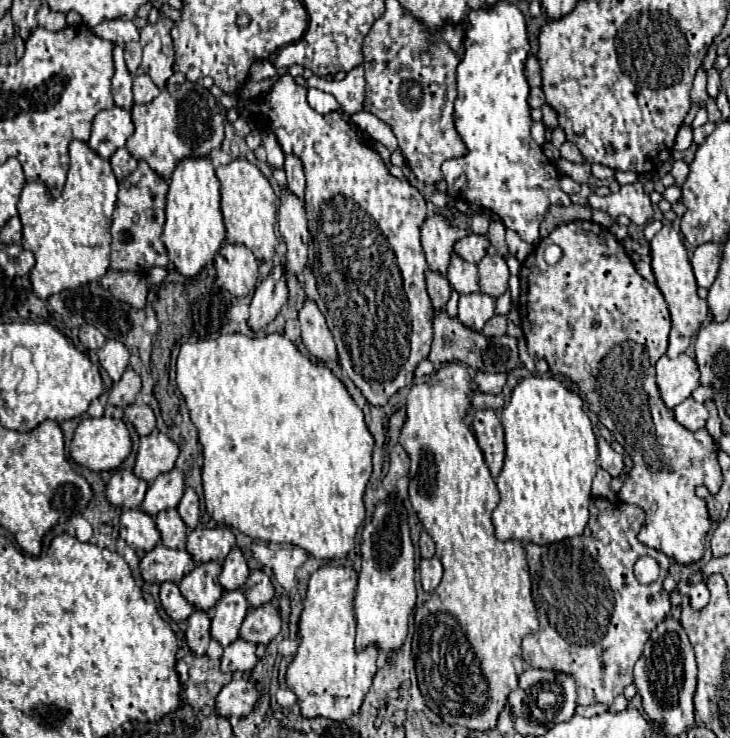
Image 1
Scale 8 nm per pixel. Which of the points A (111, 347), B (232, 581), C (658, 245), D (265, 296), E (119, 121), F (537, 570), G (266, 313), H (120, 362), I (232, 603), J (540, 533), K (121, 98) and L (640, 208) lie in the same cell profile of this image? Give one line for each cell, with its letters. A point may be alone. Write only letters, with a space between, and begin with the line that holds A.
A H
B
C
D G
E
F
I
J
K
L

